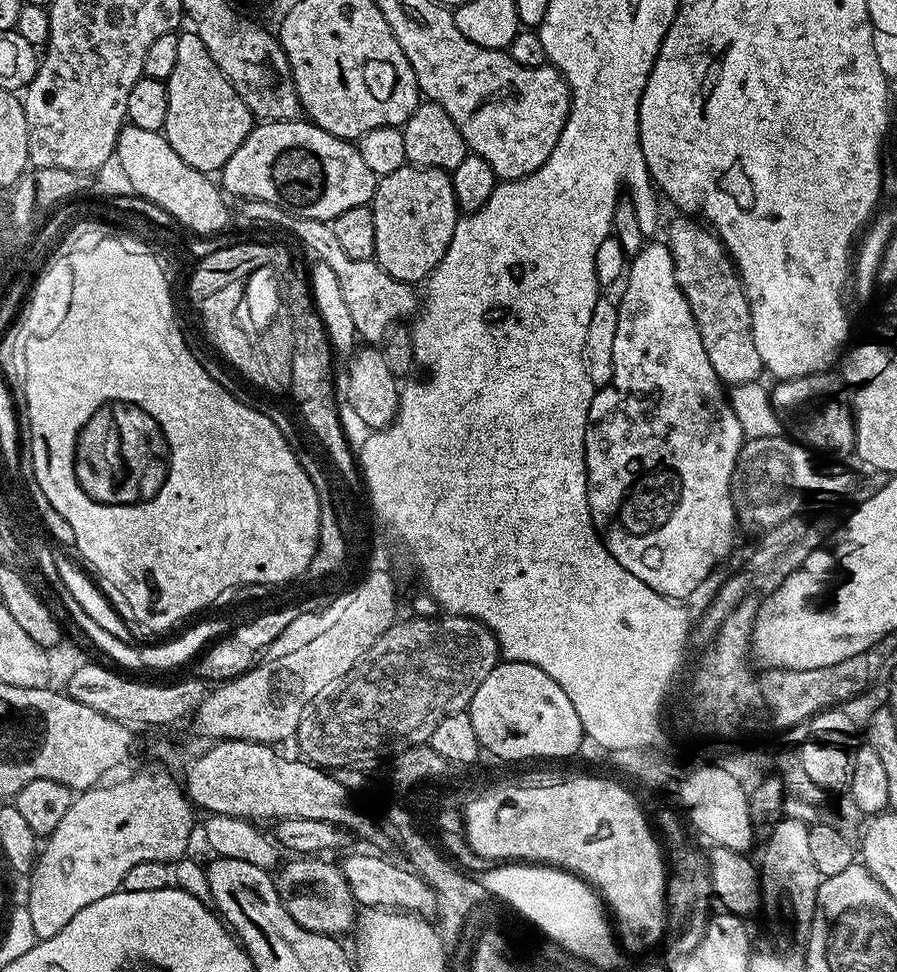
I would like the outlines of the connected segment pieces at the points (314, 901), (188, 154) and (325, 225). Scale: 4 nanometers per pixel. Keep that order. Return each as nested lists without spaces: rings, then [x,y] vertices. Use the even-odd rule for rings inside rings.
[[[312,854],[292,858],[289,864],[279,865],[274,879],[281,902],[291,918],[294,918],[294,922],[298,922],[298,926],[311,932],[340,938],[343,937],[343,932],[351,933],[357,927],[358,905],[339,863],[331,864],[328,860],[331,859],[317,858]]]
[[[195,30],[187,31],[178,35],[178,59],[166,82],[168,105],[162,131],[182,162],[199,172],[216,174],[228,161],[228,156],[242,146],[245,135],[254,127],[254,117],[246,102],[237,96],[234,86],[229,84],[226,74],[214,67],[210,54],[204,51],[202,38],[198,38]]]
[[[253,200],[243,206],[245,214],[252,220],[269,220],[272,224],[285,224],[316,255],[315,259],[319,263],[330,266],[330,270],[334,270],[334,275],[338,278],[338,287],[342,290],[342,299],[350,309],[356,335],[365,345],[383,345],[389,327],[407,321],[407,316],[412,318],[417,315],[417,289],[398,278],[390,278],[390,274],[386,274],[386,270],[382,270],[375,259],[349,258],[342,250],[342,245],[338,243],[338,237],[334,235],[329,221],[297,216],[287,208],[279,208],[261,200]]]

